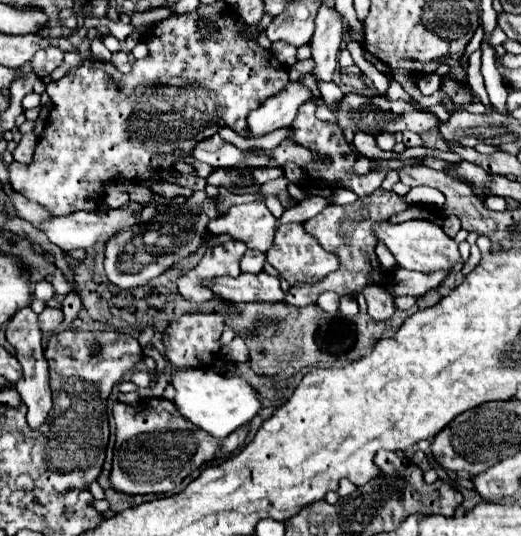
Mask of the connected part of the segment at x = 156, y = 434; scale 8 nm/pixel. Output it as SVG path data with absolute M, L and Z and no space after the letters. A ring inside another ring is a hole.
M165 398L141 400L133 406L115 402L113 418L117 426L111 484L125 494L171 494L179 484L197 472L203 464L225 458L235 452L249 434L249 424L235 430L229 438L213 438L193 426L177 412L175 404Z

